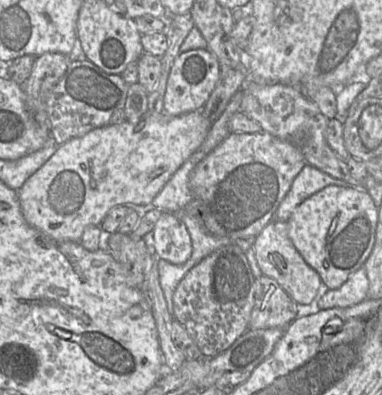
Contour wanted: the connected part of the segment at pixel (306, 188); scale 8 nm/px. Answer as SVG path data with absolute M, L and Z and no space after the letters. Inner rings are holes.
M307 163L293 180L288 193L276 210L274 219L287 221L298 205L329 185L349 186L346 181L334 178Z

